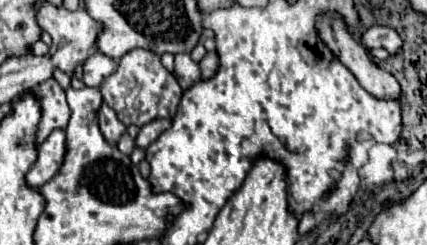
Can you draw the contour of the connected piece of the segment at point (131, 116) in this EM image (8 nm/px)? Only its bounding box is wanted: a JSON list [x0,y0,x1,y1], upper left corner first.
[100,48,182,126]

